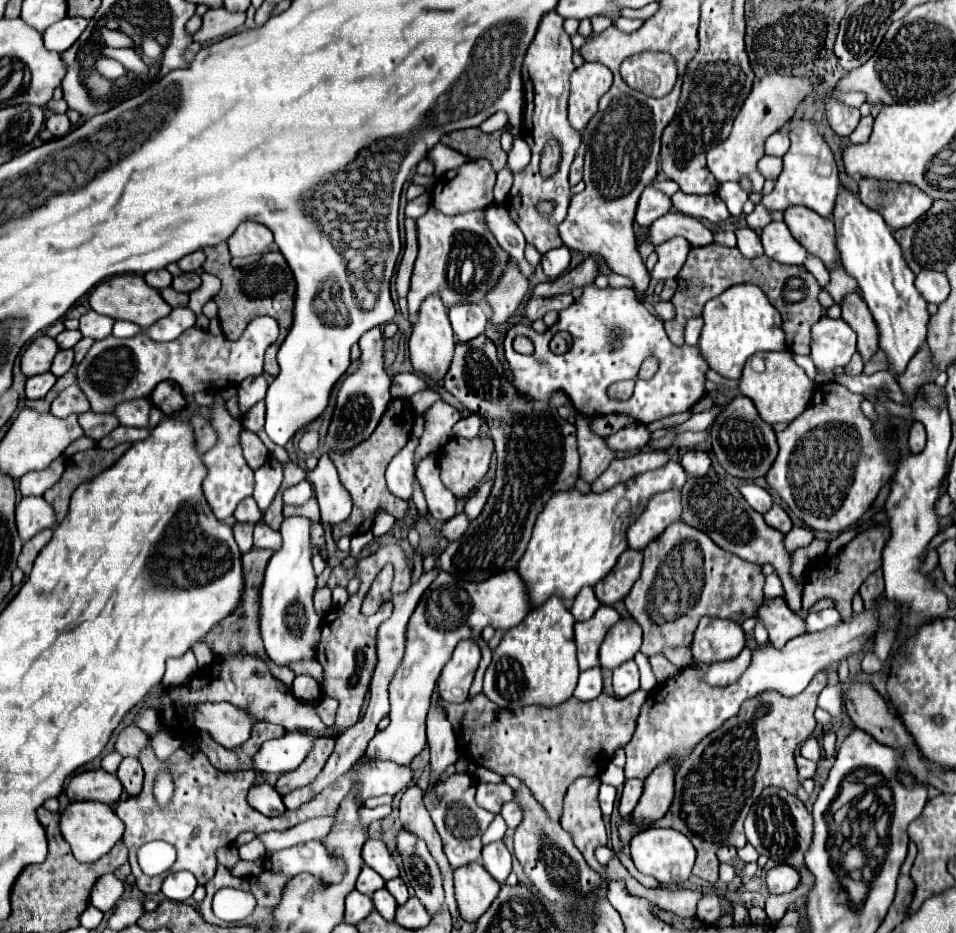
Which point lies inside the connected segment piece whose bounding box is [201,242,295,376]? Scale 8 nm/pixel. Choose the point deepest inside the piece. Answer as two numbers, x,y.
271,294

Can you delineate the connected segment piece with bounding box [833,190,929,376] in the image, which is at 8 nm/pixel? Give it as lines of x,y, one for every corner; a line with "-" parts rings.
841,190
833,210
833,222
837,230
837,248
845,270
857,280
861,298
867,302
873,320
879,328
879,348
887,356
893,376
901,376
909,360
927,342
929,310
919,290
915,290
915,274
901,256
901,248
893,238
893,232
885,224
879,212
873,212
861,204
851,192

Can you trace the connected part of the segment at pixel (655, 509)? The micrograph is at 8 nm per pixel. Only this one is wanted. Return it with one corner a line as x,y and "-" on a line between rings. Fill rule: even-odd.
679,490
655,494
649,500
643,514
627,530
627,540
631,540
631,548
643,550
669,524
677,522
679,516
681,516
681,492

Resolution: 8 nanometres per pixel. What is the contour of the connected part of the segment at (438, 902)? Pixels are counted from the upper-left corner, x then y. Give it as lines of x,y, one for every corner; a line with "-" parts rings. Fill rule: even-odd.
401,830
397,834
397,848
403,858
409,884
415,888
415,896
431,916
439,914
445,906
445,892
439,866
433,860
429,848
421,838
407,834
407,830

